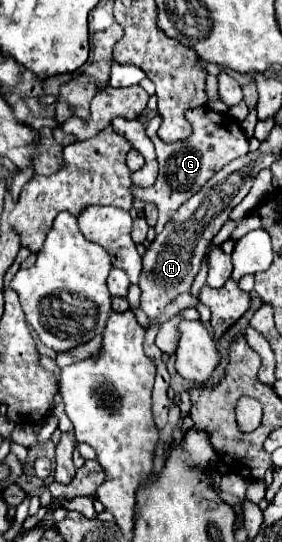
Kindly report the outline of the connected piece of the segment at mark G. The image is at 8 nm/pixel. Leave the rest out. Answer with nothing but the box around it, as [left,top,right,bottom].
[133,107,249,233]

